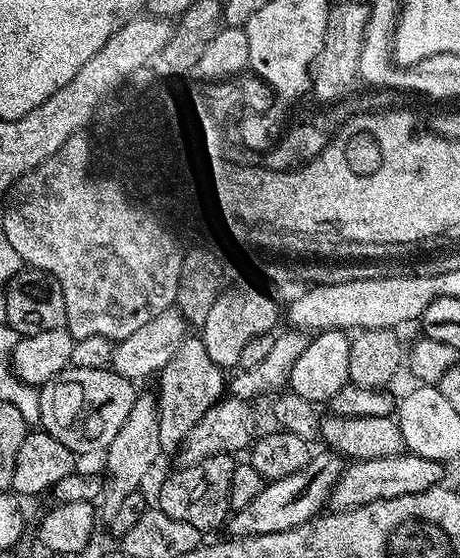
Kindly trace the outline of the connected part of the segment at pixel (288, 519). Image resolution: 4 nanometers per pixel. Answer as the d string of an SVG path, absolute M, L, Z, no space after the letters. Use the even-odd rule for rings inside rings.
M323 451L313 456L304 469L294 475L286 475L277 481L268 481L246 507L235 510L226 522L226 529L233 537L246 535L270 535L270 531L290 531L290 527L298 527L298 523L306 523L317 516L329 504L334 483L342 475L345 458L331 452Z

